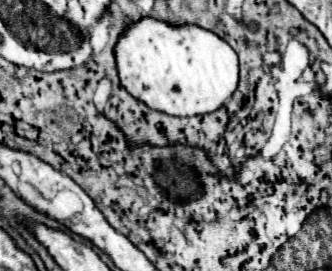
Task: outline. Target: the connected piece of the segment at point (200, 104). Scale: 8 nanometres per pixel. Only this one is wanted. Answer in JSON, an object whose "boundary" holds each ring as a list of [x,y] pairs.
{"boundary":[[[142,18],[116,44],[116,64],[122,86],[154,110],[172,116],[196,116],[218,110],[238,86],[238,56],[216,34],[198,28],[174,28]]]}

